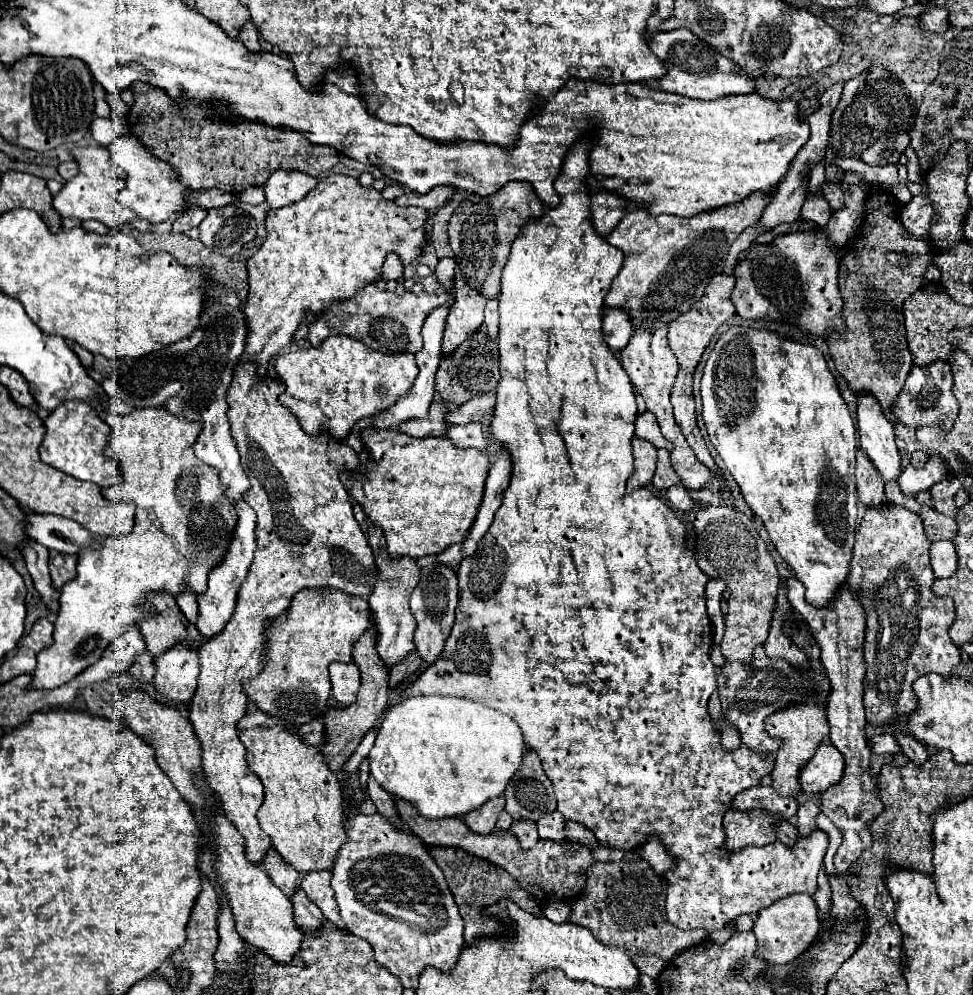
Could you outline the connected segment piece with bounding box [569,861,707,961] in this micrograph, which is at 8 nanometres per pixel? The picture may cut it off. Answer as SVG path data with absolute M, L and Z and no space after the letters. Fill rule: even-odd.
M617 861L595 863L587 873L583 893L571 905L571 923L587 927L597 941L609 947L621 947L629 957L653 953L671 961L677 953L707 939L701 931L679 931L669 925L665 917L665 889L667 879L657 875L647 861ZM675 933L675 937L673 937Z

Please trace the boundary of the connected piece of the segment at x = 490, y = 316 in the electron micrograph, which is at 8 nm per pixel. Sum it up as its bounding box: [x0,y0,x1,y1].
[485,299,499,339]

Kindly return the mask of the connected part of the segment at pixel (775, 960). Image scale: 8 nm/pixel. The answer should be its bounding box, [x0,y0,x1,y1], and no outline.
[753,893,819,965]

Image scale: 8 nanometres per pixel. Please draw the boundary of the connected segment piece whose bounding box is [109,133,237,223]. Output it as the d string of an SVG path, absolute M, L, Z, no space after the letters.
M133 133L121 135L119 139L115 139L109 149L111 149L113 161L117 161L117 165L123 167L123 171L127 173L127 179L125 179L127 185L125 185L125 191L121 191L119 201L123 199L123 205L127 205L139 217L143 217L151 223L161 223L165 219L175 219L191 207L211 209L211 207L225 207L225 205L237 203L235 195L221 193L217 189L193 191L193 189L185 187L181 183L179 175L177 175L177 169L173 165L167 165L165 161L153 157L153 153L149 153L149 149L145 149L145 145L141 145L141 141Z

